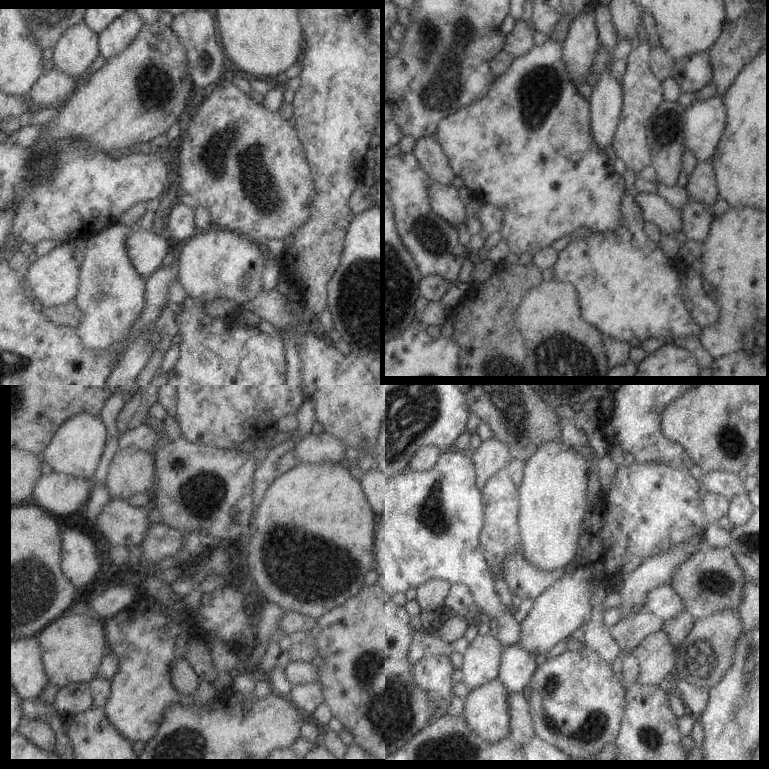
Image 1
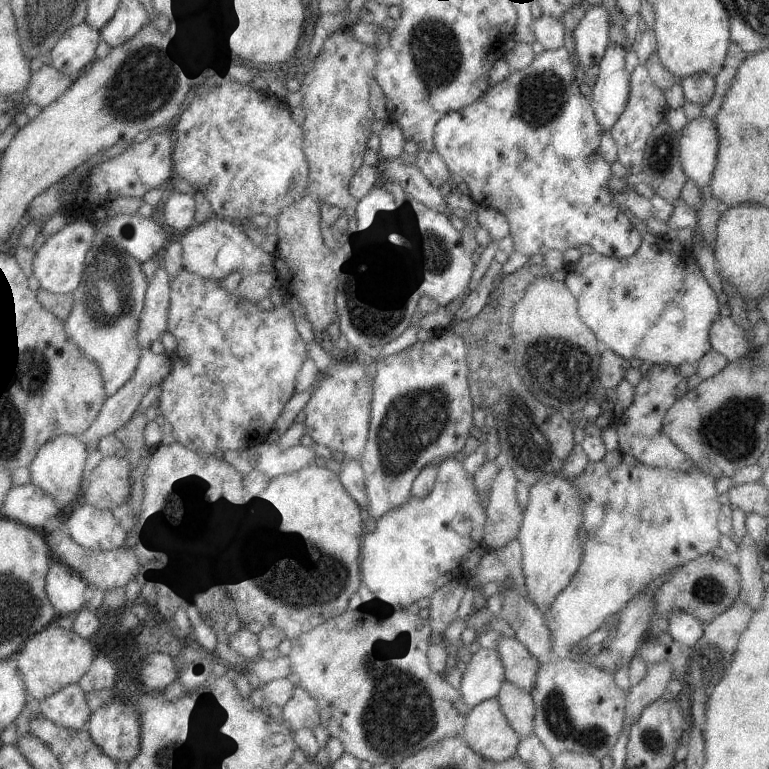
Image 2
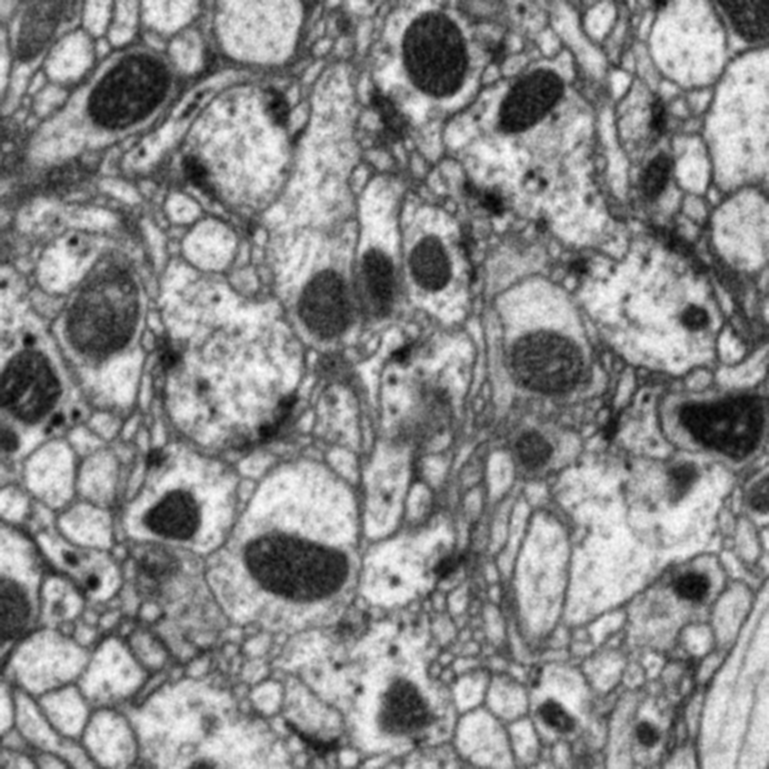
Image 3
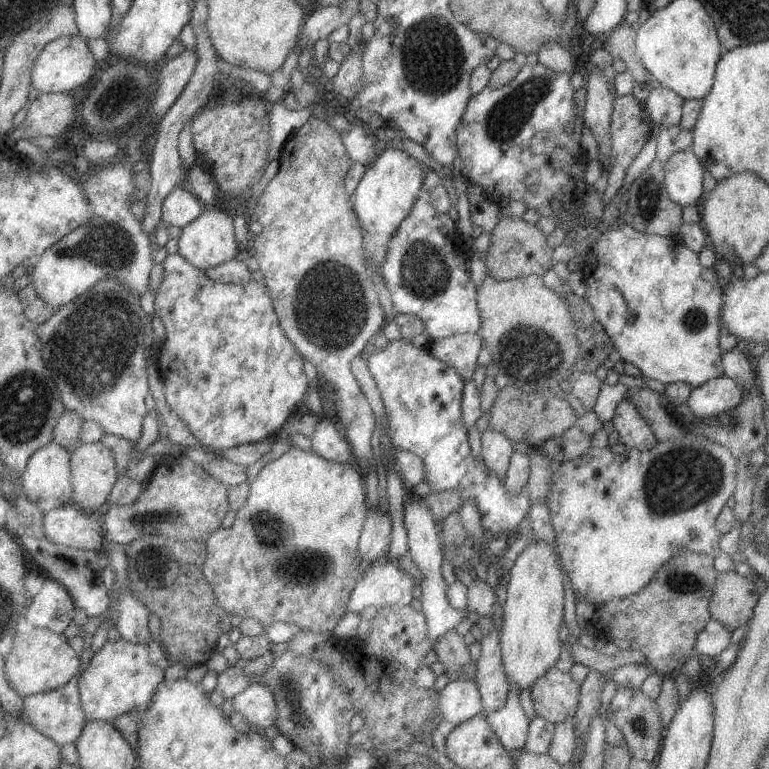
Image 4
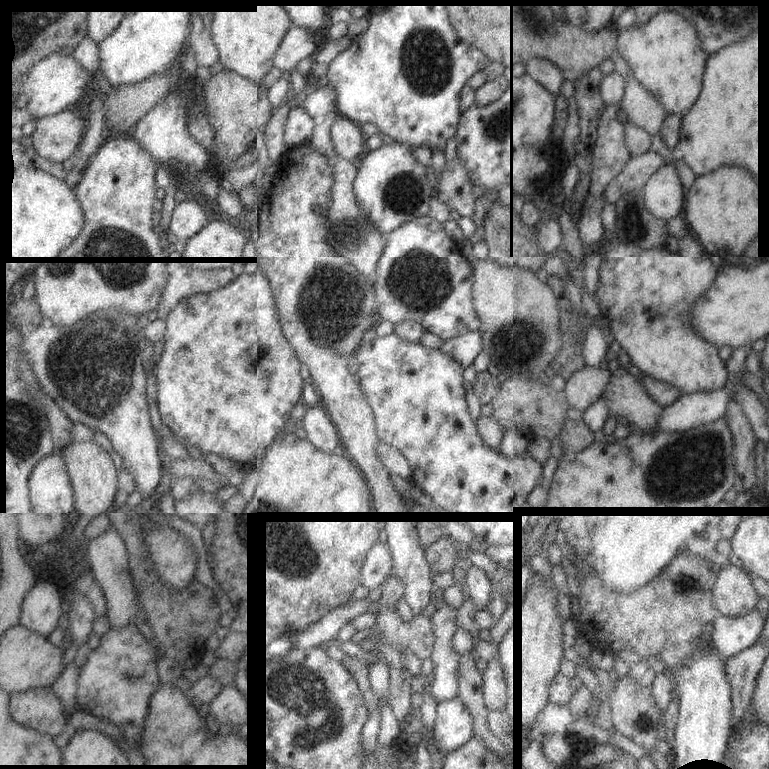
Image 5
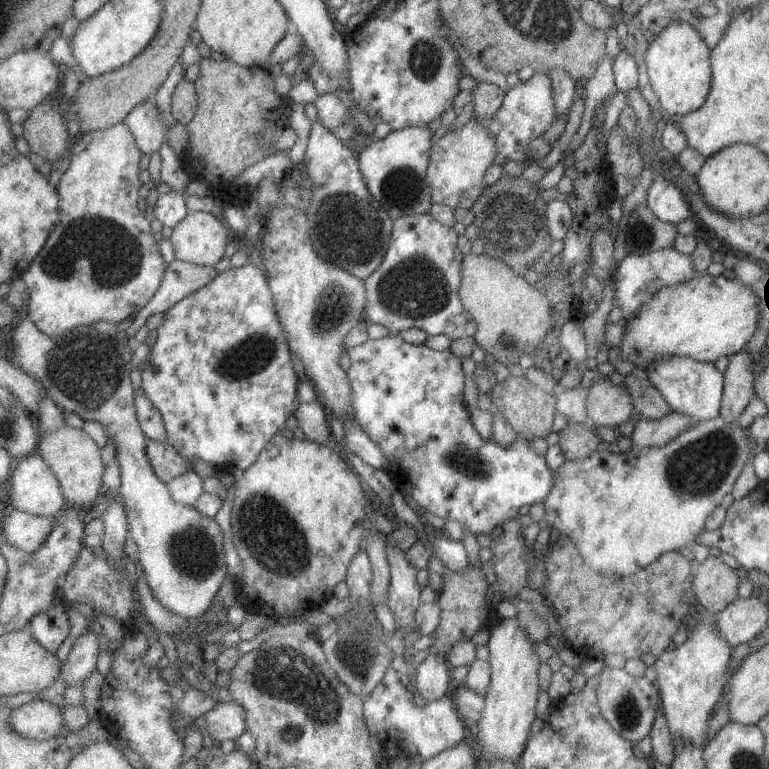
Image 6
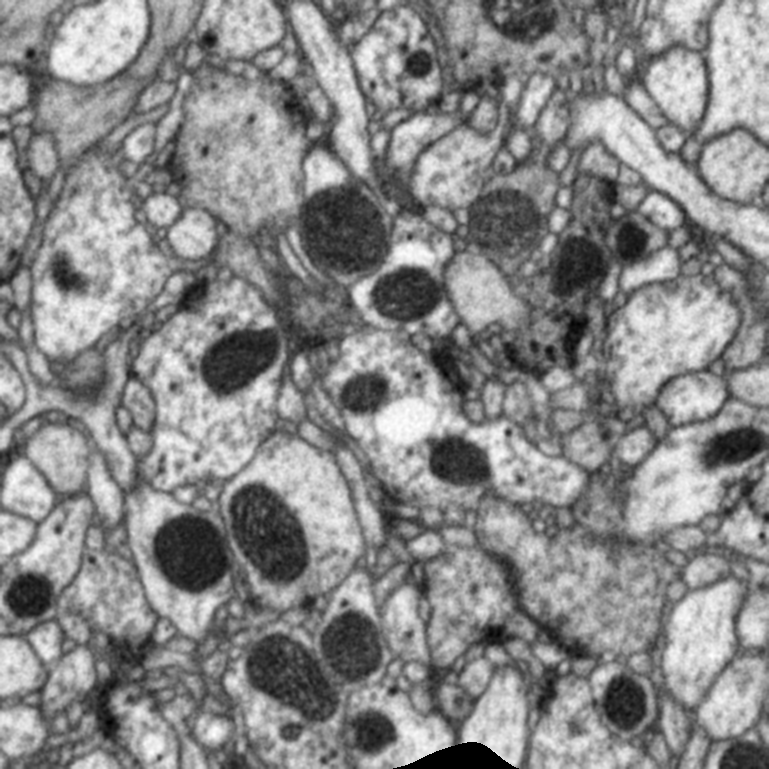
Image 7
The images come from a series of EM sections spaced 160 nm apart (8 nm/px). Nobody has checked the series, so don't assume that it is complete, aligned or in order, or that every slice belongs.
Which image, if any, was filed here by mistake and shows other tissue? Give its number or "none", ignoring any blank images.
none

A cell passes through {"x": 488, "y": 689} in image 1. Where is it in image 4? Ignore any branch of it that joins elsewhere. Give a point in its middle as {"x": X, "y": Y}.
{"x": 472, "y": 745}

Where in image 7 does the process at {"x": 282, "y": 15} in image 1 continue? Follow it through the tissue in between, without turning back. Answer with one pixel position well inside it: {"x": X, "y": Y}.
{"x": 240, "y": 18}

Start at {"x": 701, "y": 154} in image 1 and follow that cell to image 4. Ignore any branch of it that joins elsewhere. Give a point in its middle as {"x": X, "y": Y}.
{"x": 683, "y": 173}

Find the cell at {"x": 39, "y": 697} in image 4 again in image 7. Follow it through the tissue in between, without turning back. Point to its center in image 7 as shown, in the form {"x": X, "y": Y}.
{"x": 22, "y": 731}

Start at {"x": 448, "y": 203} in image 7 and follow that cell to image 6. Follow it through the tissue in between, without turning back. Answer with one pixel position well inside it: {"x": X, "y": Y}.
{"x": 458, "y": 160}

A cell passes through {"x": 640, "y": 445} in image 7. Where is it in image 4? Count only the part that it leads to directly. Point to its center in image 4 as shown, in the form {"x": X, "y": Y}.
{"x": 720, "y": 395}

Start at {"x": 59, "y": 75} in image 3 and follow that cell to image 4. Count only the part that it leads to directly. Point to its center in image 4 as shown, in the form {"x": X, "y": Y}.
{"x": 65, "y": 65}

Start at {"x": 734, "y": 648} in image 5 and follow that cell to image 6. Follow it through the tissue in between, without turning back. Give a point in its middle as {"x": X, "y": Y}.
{"x": 740, "y": 622}

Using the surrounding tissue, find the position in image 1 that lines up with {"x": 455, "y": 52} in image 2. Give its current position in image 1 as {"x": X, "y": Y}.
{"x": 452, "y": 43}

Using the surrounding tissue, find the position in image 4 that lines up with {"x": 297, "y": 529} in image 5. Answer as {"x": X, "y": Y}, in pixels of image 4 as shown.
{"x": 288, "y": 520}

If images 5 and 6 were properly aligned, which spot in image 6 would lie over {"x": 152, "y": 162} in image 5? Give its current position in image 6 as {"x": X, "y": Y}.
{"x": 141, "y": 150}

